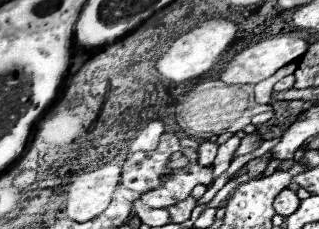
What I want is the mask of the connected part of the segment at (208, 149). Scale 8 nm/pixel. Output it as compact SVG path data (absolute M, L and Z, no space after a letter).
M204 142L204 144L200 144L200 148L198 148L198 162L202 166L210 166L214 162L214 158L216 158L216 150L218 150L216 142Z

